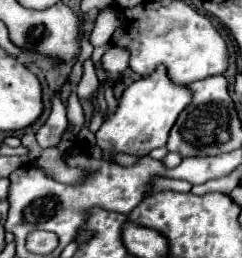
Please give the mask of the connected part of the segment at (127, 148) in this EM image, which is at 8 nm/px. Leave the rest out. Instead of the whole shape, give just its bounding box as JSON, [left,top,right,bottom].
[96,68,190,162]

